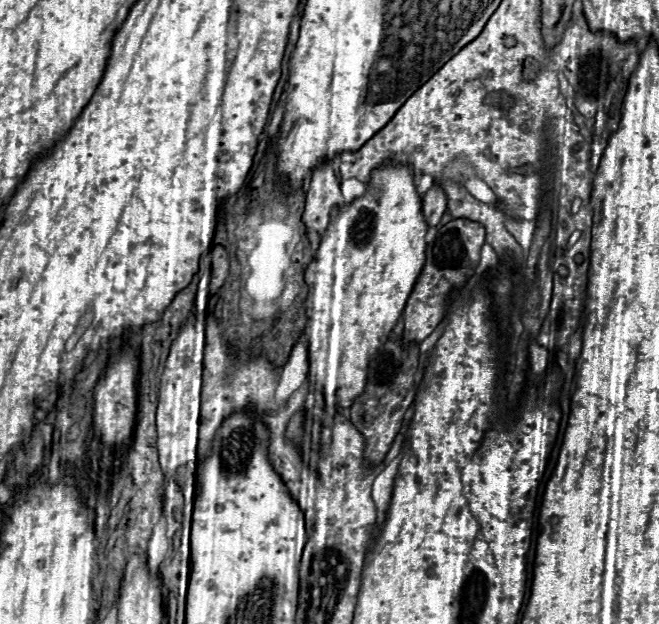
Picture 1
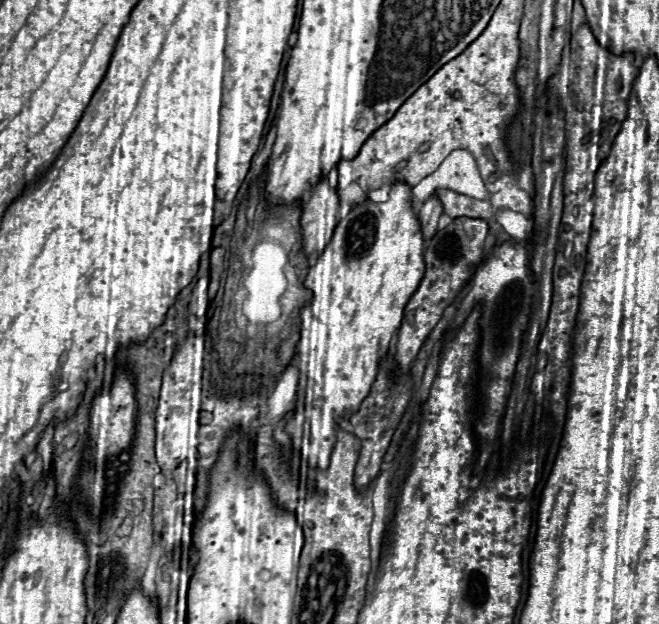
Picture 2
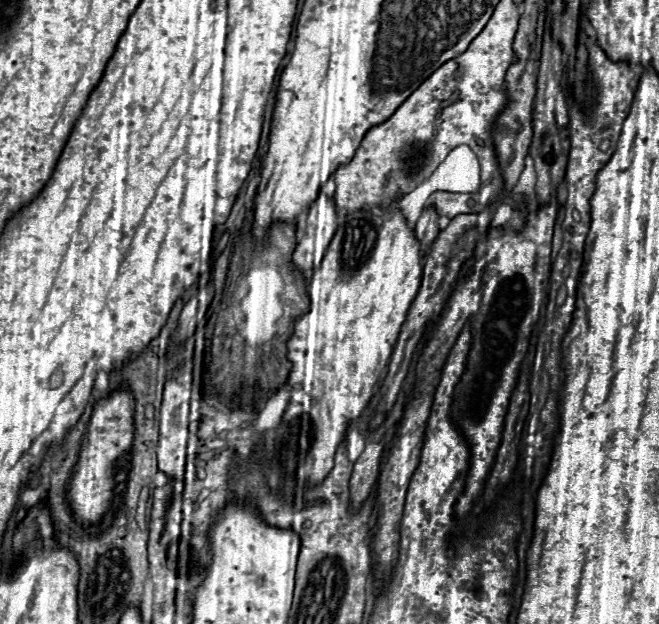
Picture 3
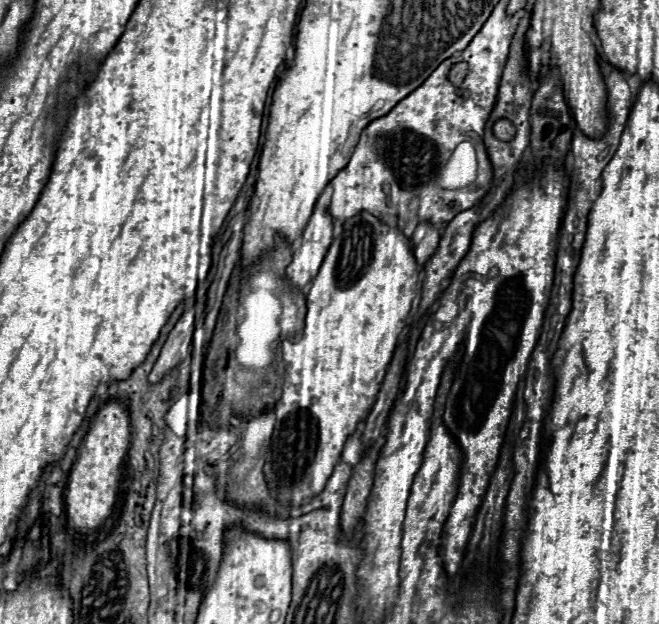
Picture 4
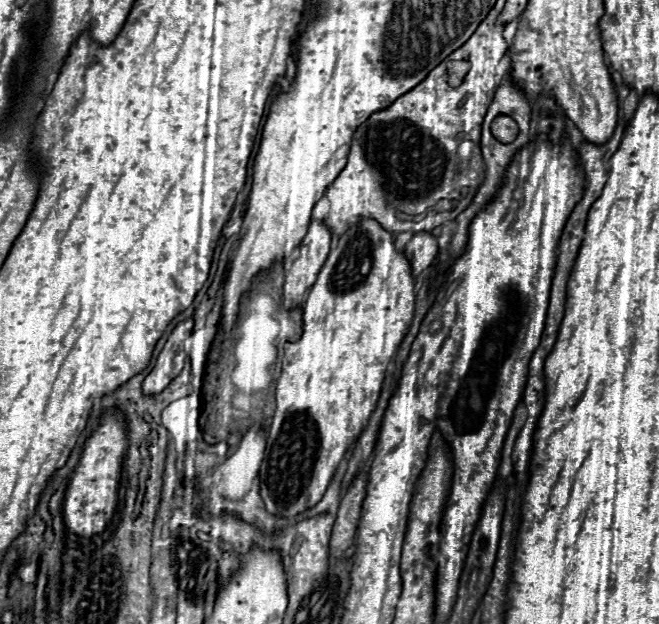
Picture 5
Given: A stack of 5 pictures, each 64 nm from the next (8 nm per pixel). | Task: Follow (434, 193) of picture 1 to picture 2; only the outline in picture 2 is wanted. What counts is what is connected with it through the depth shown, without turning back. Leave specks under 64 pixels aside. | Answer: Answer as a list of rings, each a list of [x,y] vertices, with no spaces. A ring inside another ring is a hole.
[[[432,194],[426,202],[424,202],[424,206],[422,206],[422,210],[420,210],[420,224],[422,224],[422,232],[424,232],[424,238],[430,238],[434,232],[436,232],[436,226],[438,226],[438,218],[440,218],[440,214],[442,214],[442,202],[438,200],[438,196],[436,194]]]

